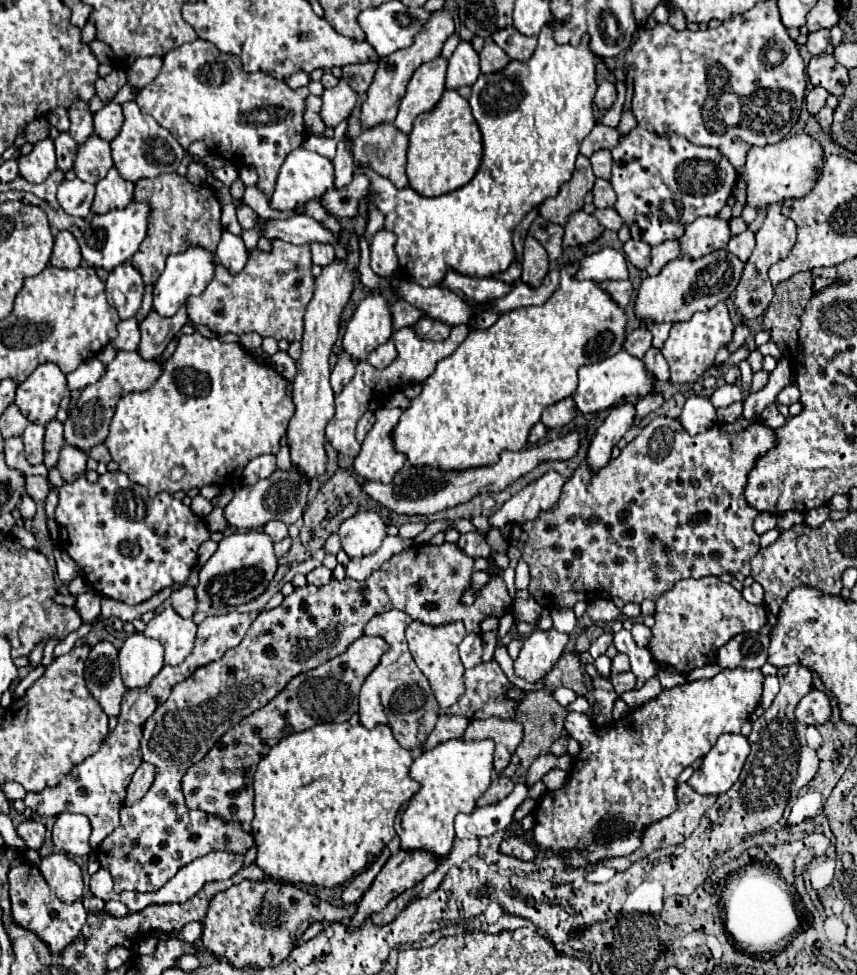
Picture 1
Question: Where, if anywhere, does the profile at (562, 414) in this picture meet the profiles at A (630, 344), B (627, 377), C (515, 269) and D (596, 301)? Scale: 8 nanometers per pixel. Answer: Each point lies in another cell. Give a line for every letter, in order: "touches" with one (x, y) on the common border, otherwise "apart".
A: apart
B: touches (575, 404)
C: apart
D: touches (551, 404)

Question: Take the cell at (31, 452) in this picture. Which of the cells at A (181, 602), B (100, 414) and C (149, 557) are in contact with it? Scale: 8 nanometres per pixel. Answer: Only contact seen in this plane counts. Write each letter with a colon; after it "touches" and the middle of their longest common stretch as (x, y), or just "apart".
A: apart
B: apart
C: apart

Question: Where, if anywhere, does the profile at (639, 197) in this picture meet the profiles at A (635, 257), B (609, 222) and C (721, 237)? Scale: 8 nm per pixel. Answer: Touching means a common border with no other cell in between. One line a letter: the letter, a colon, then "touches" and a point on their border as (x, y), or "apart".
A: touches (641, 241)
B: touches (619, 215)
C: touches (693, 221)

